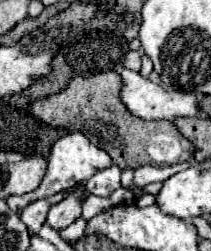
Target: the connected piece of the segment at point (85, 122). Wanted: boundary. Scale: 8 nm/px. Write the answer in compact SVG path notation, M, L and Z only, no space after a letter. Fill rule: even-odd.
M113 70L99 72L95 76L89 76L89 78L75 76L63 92L35 100L31 104L31 112L33 112L33 116L37 116L39 120L43 120L45 124L49 124L53 128L83 132L97 148L105 150L111 156L113 164L117 164L119 168L172 165L191 160L195 146L179 134L175 124L169 120L147 122L147 120L133 116L125 108L125 104L119 100L121 88L123 88L123 80ZM159 132L165 132L165 134L159 134Z

